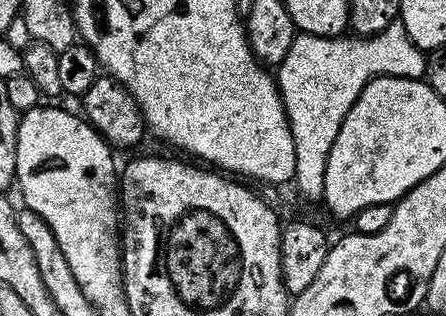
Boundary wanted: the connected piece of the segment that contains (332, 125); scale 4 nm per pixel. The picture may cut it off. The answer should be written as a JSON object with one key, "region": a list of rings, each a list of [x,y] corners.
{"region":[[[402,21],[390,23],[381,33],[362,37],[332,37],[330,35],[296,34],[288,56],[279,64],[276,72],[276,83],[279,94],[283,96],[283,108],[287,110],[287,120],[293,133],[293,149],[295,150],[296,187],[307,199],[322,200],[325,189],[325,165],[329,165],[329,149],[333,149],[333,141],[337,141],[337,133],[341,129],[341,121],[345,121],[345,113],[353,109],[353,101],[365,89],[369,81],[382,75],[405,77],[406,79],[423,79],[427,56],[422,47],[409,37]]]}

